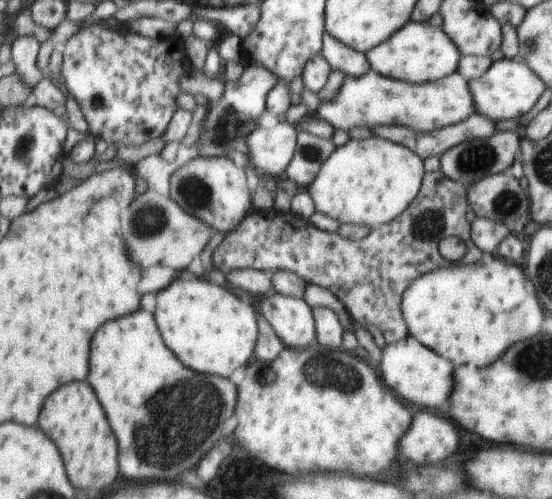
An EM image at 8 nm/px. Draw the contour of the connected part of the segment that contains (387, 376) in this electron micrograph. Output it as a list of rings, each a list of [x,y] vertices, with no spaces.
[[[412,337],[398,340],[396,343],[380,343],[380,376],[383,383],[392,388],[396,394],[400,394],[410,404],[416,404],[420,408],[440,408],[440,412],[446,412],[450,408],[448,398],[452,392],[452,366],[448,359],[444,360],[439,353],[432,352],[419,341]]]

